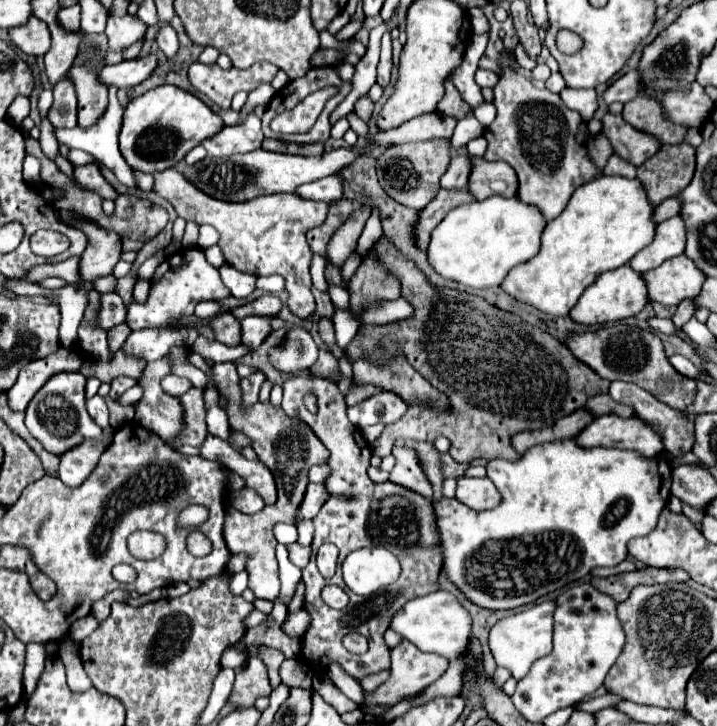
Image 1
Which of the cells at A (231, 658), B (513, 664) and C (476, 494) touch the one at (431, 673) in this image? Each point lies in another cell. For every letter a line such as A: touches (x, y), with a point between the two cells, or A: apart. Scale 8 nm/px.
A: apart
B: apart
C: apart

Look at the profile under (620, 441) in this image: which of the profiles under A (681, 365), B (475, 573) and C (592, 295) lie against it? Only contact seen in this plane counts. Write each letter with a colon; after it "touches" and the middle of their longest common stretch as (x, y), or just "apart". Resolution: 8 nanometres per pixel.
A: apart
B: touches (619, 448)
C: apart

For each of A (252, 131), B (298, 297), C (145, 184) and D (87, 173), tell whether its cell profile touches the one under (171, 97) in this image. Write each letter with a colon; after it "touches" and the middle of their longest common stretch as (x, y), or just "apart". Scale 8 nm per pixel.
A: touches (212, 135)
B: touches (164, 169)
C: touches (142, 171)
D: apart

